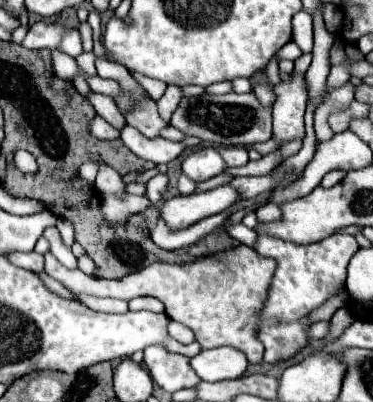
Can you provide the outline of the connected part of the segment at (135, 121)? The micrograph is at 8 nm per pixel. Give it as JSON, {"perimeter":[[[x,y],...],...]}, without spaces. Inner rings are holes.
{"perimeter":[[[148,99],[146,103],[138,105],[132,113],[124,115],[126,117],[126,123],[136,127],[144,137],[148,139],[156,139],[160,135],[160,131],[164,127],[168,127],[166,121],[162,121],[162,117],[158,115],[156,111],[156,103],[152,99]]]}

